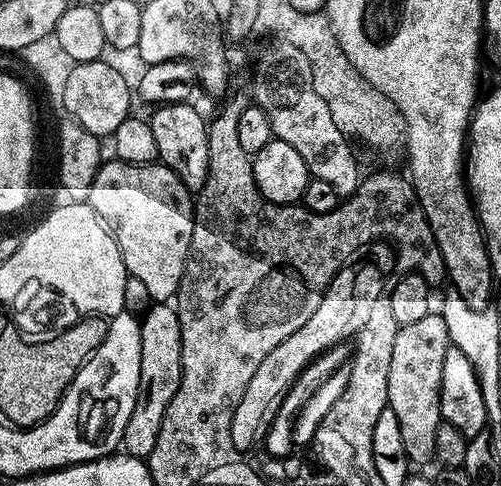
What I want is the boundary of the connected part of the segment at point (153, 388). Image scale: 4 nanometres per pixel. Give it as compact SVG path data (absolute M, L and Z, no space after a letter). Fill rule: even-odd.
M155 304L141 318L141 376L139 377L139 395L133 408L133 416L129 416L129 424L125 424L122 449L133 458L146 460L157 444L157 432L161 432L161 420L165 420L165 408L169 408L169 400L177 392L181 384L181 324L174 305Z

